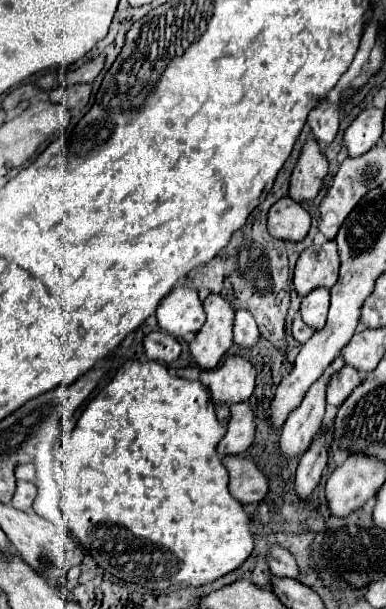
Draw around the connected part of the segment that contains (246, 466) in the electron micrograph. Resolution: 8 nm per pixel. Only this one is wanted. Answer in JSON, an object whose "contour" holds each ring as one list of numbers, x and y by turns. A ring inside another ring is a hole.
{"contour":[[227,455,223,463,229,471,229,491,239,503,259,503,269,493,269,481,253,461,243,455]]}

